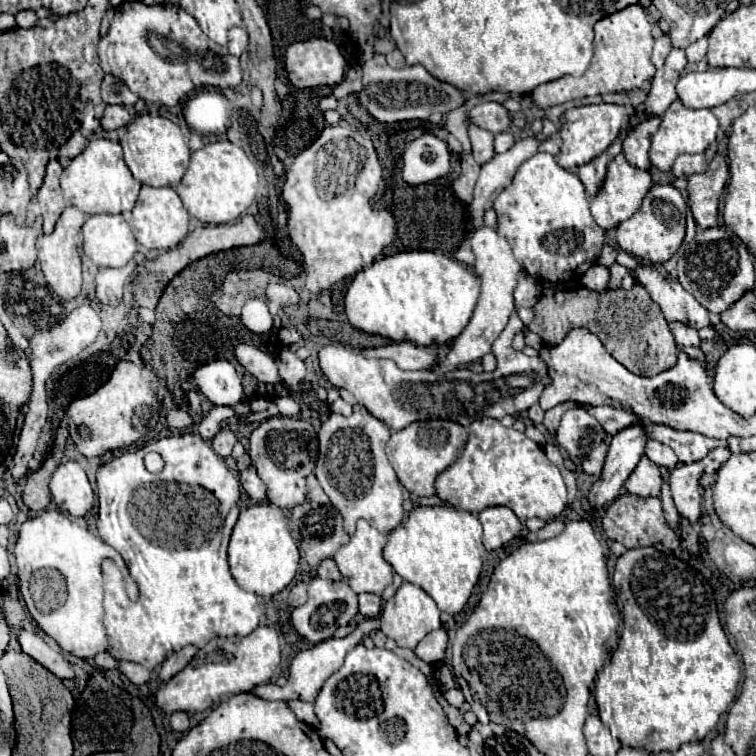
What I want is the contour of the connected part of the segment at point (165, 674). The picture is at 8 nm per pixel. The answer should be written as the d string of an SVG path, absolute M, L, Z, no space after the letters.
M184 647L182 651L178 653L170 653L166 657L166 661L162 663L162 669L160 669L160 679L162 681L170 681L170 677L174 677L174 673L180 673L188 663L190 659L196 655L196 647Z

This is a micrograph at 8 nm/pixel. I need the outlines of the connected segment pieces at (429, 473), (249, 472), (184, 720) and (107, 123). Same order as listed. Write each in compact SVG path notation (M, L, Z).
M414 421L400 431L392 431L388 441L388 459L408 493L416 497L434 497L436 495L436 479L448 469L460 455L468 441L468 429L454 421Z
M248 467L240 473L240 485L242 489L248 493L248 497L254 501L254 503L262 503L266 501L266 485L264 481L256 475L256 469L254 467Z
M176 711L176 713L170 717L170 727L172 727L174 731L178 731L178 733L190 731L190 719L188 719L188 715L182 713L182 711Z
M106 105L104 117L102 117L102 127L106 131L114 131L120 127L126 127L130 123L130 113L122 105Z

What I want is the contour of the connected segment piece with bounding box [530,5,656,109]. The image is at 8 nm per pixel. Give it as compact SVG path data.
M630 5L618 13L612 13L604 19L600 19L594 25L594 33L596 33L594 57L592 57L588 71L582 77L566 75L562 79L556 79L556 81L536 87L530 93L534 105L538 109L548 109L548 107L572 101L572 99L642 89L656 73L656 67L650 59L652 47L654 47L654 37L650 33L650 29L652 29L652 23L640 5Z

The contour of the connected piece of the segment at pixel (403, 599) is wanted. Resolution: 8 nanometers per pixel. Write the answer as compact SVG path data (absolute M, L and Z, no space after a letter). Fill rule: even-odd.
M402 583L402 587L396 591L396 595L386 603L384 611L382 611L382 627L380 631L394 639L398 647L406 647L406 649L414 649L430 631L442 627L440 623L440 609L436 607L434 599L422 591L420 587L412 585L412 583Z

